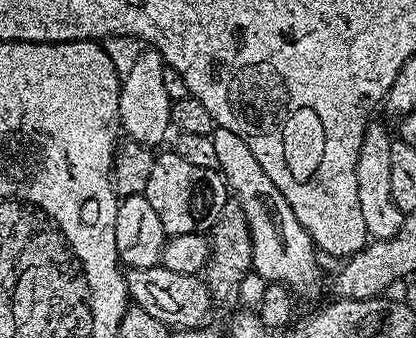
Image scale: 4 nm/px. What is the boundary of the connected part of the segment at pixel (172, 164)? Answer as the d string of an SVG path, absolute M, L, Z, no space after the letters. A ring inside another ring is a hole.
M168 151L156 157L154 167L150 171L150 183L146 183L146 191L142 196L150 203L150 207L154 207L158 219L162 219L165 234L177 237L191 233L207 234L211 231L218 215L222 215L222 207L230 199L230 190L223 173L216 169L194 167L194 163L186 163L186 159L179 157L175 151Z

